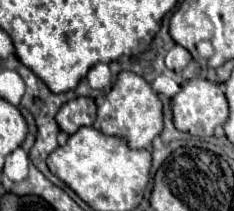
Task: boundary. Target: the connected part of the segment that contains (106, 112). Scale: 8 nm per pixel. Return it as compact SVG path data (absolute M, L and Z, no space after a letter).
M122 71L110 93L104 97L104 103L98 107L96 127L104 135L126 141L130 149L150 149L152 139L162 133L162 101L140 75Z

